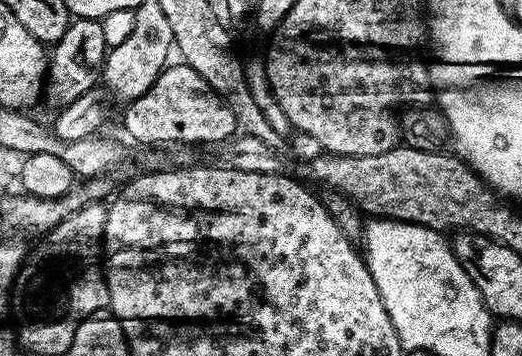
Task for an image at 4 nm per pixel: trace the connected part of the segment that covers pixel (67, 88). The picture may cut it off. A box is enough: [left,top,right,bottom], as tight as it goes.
[45,18,109,112]

